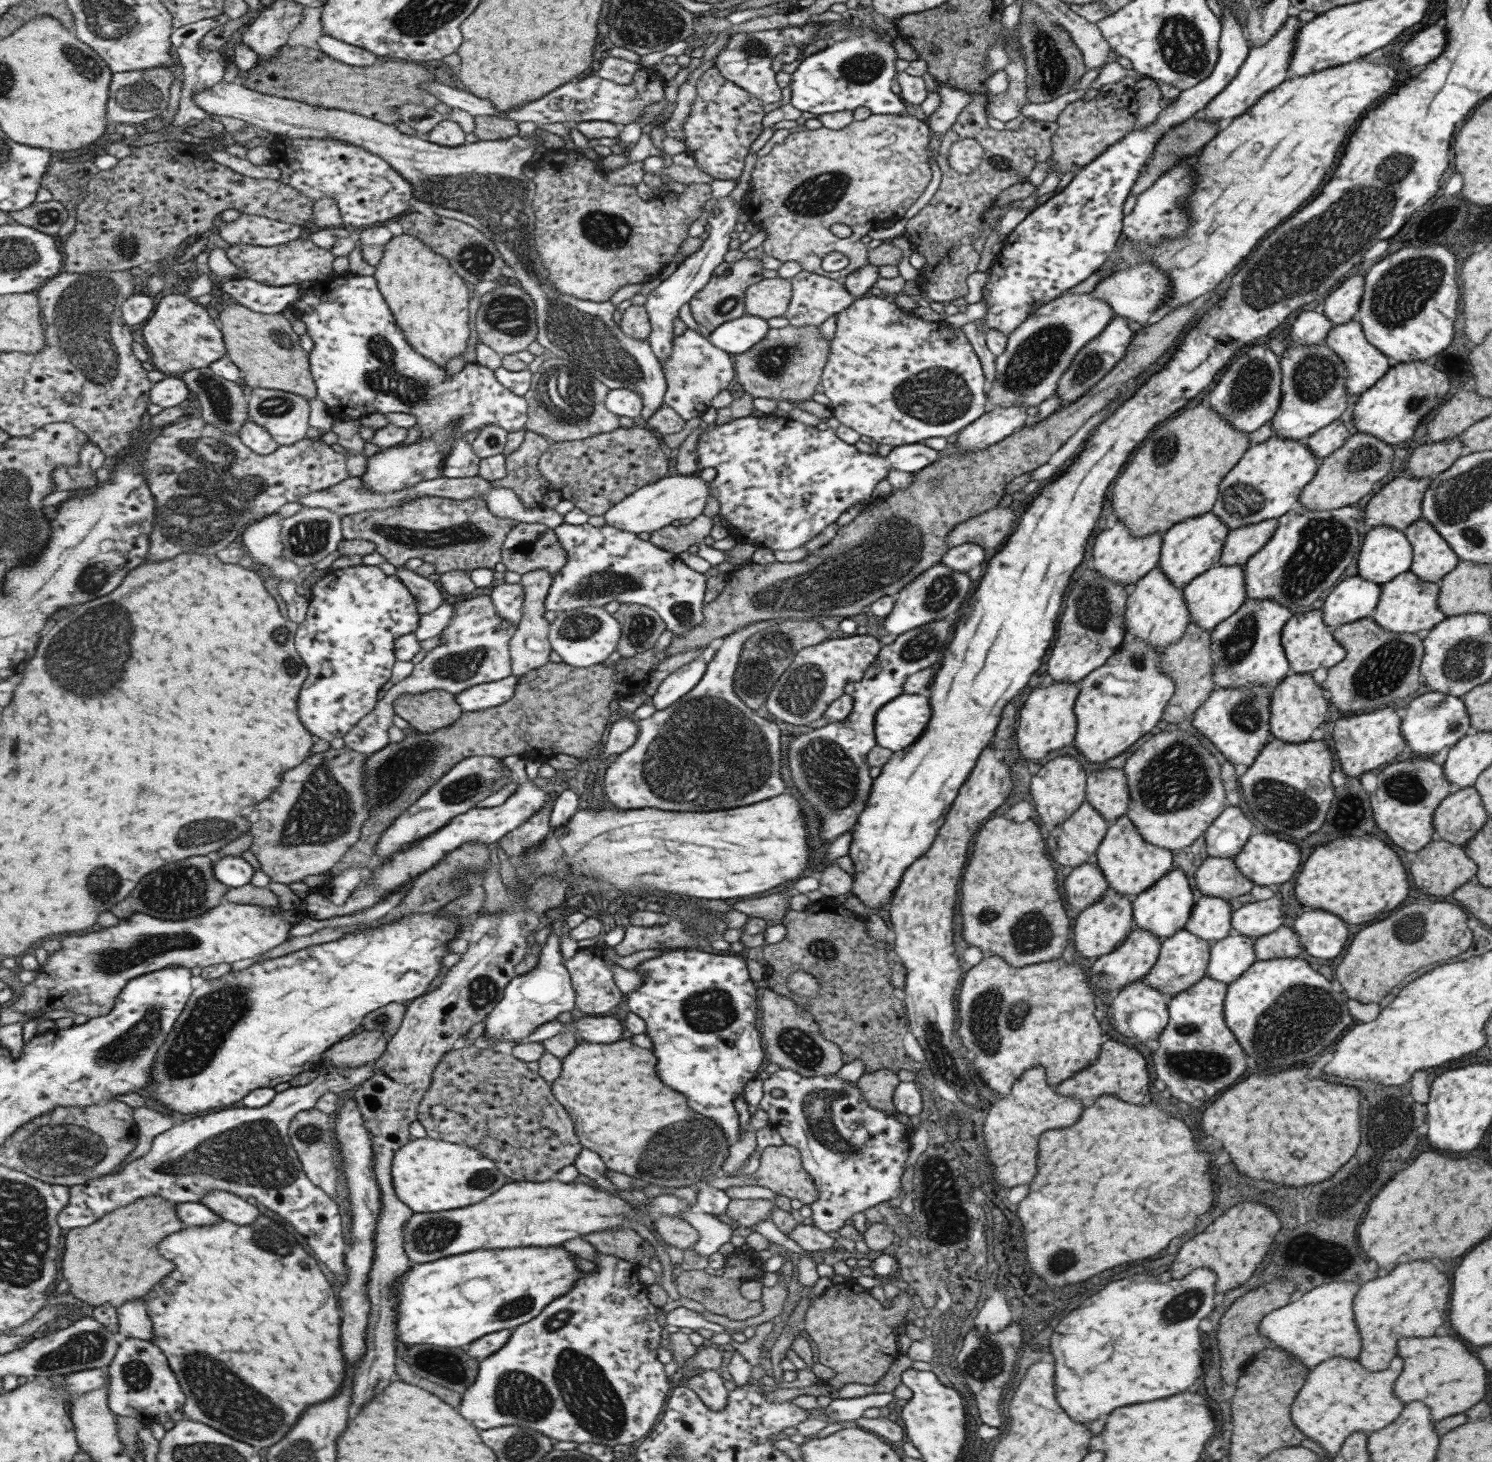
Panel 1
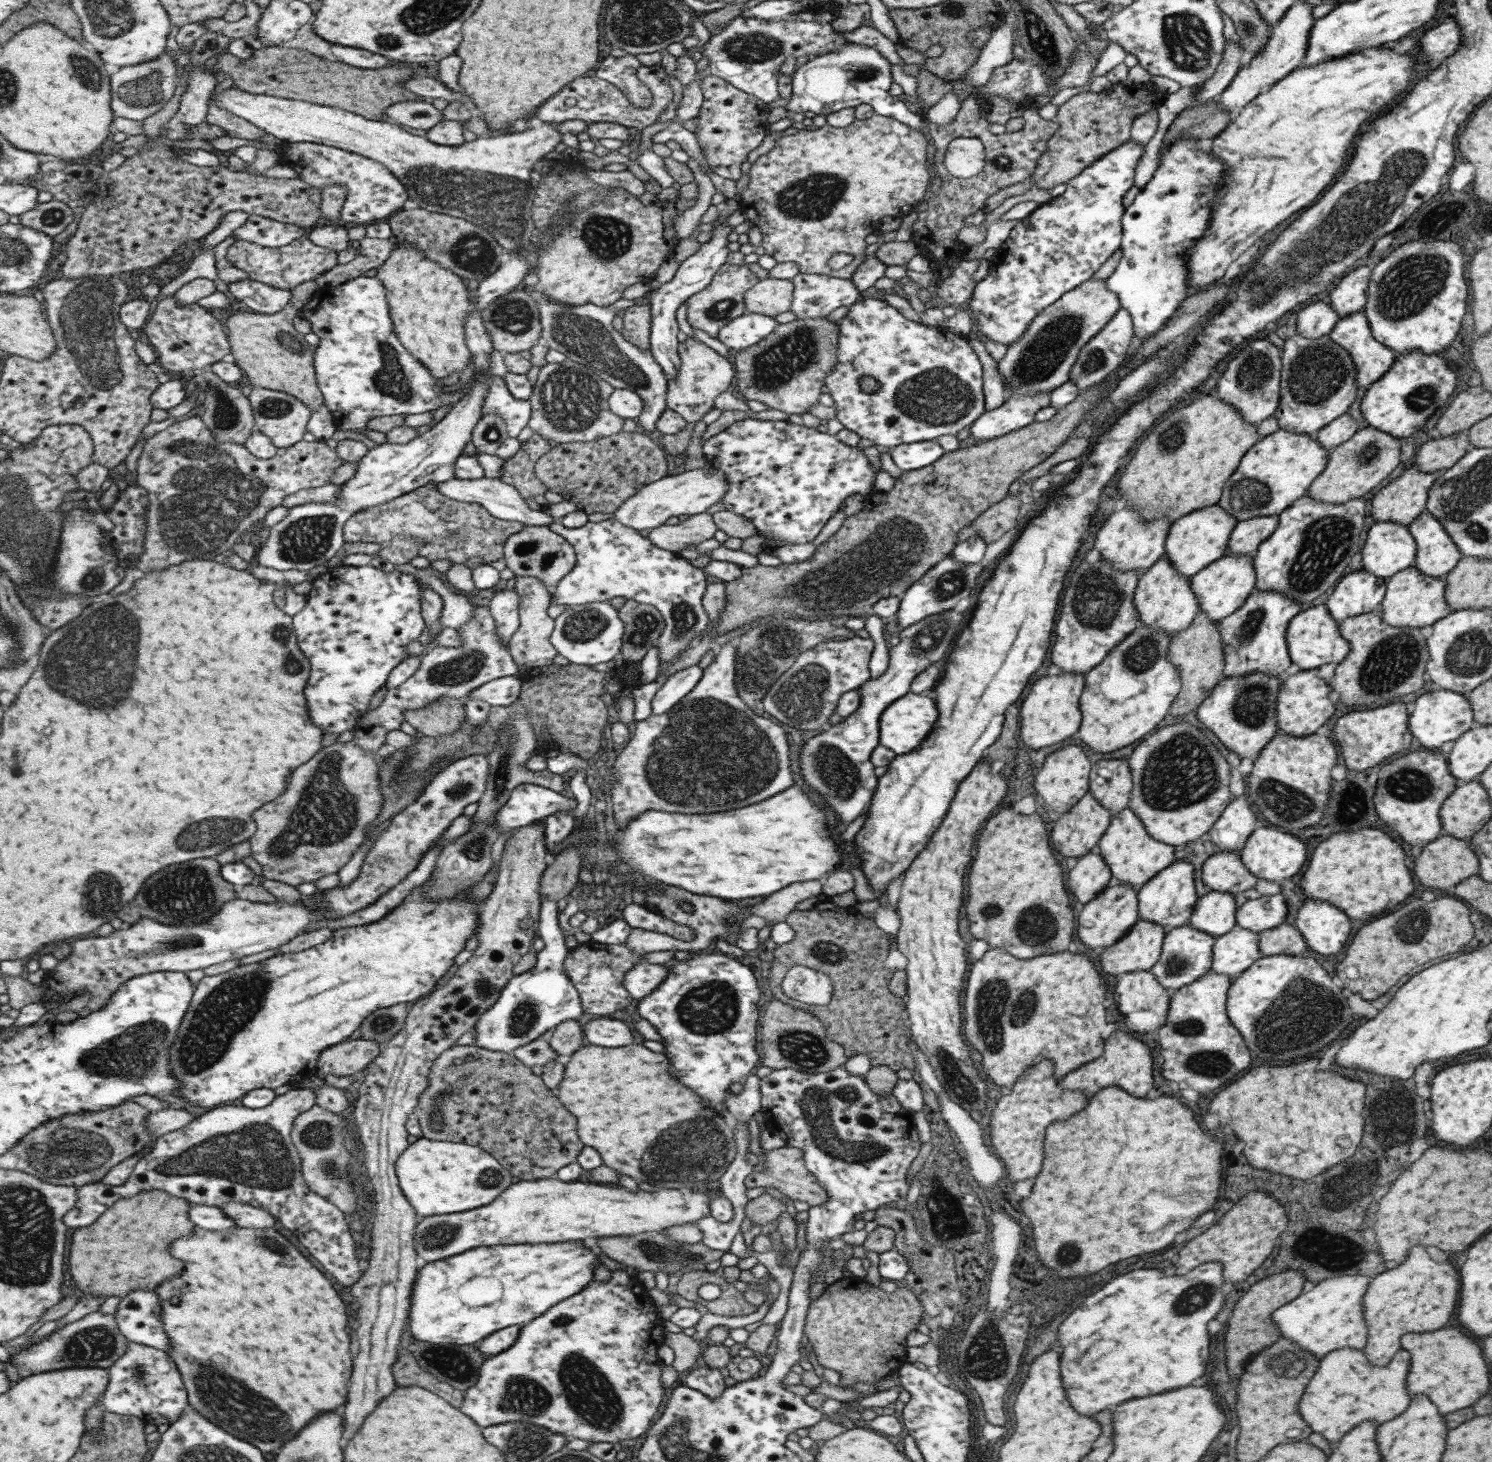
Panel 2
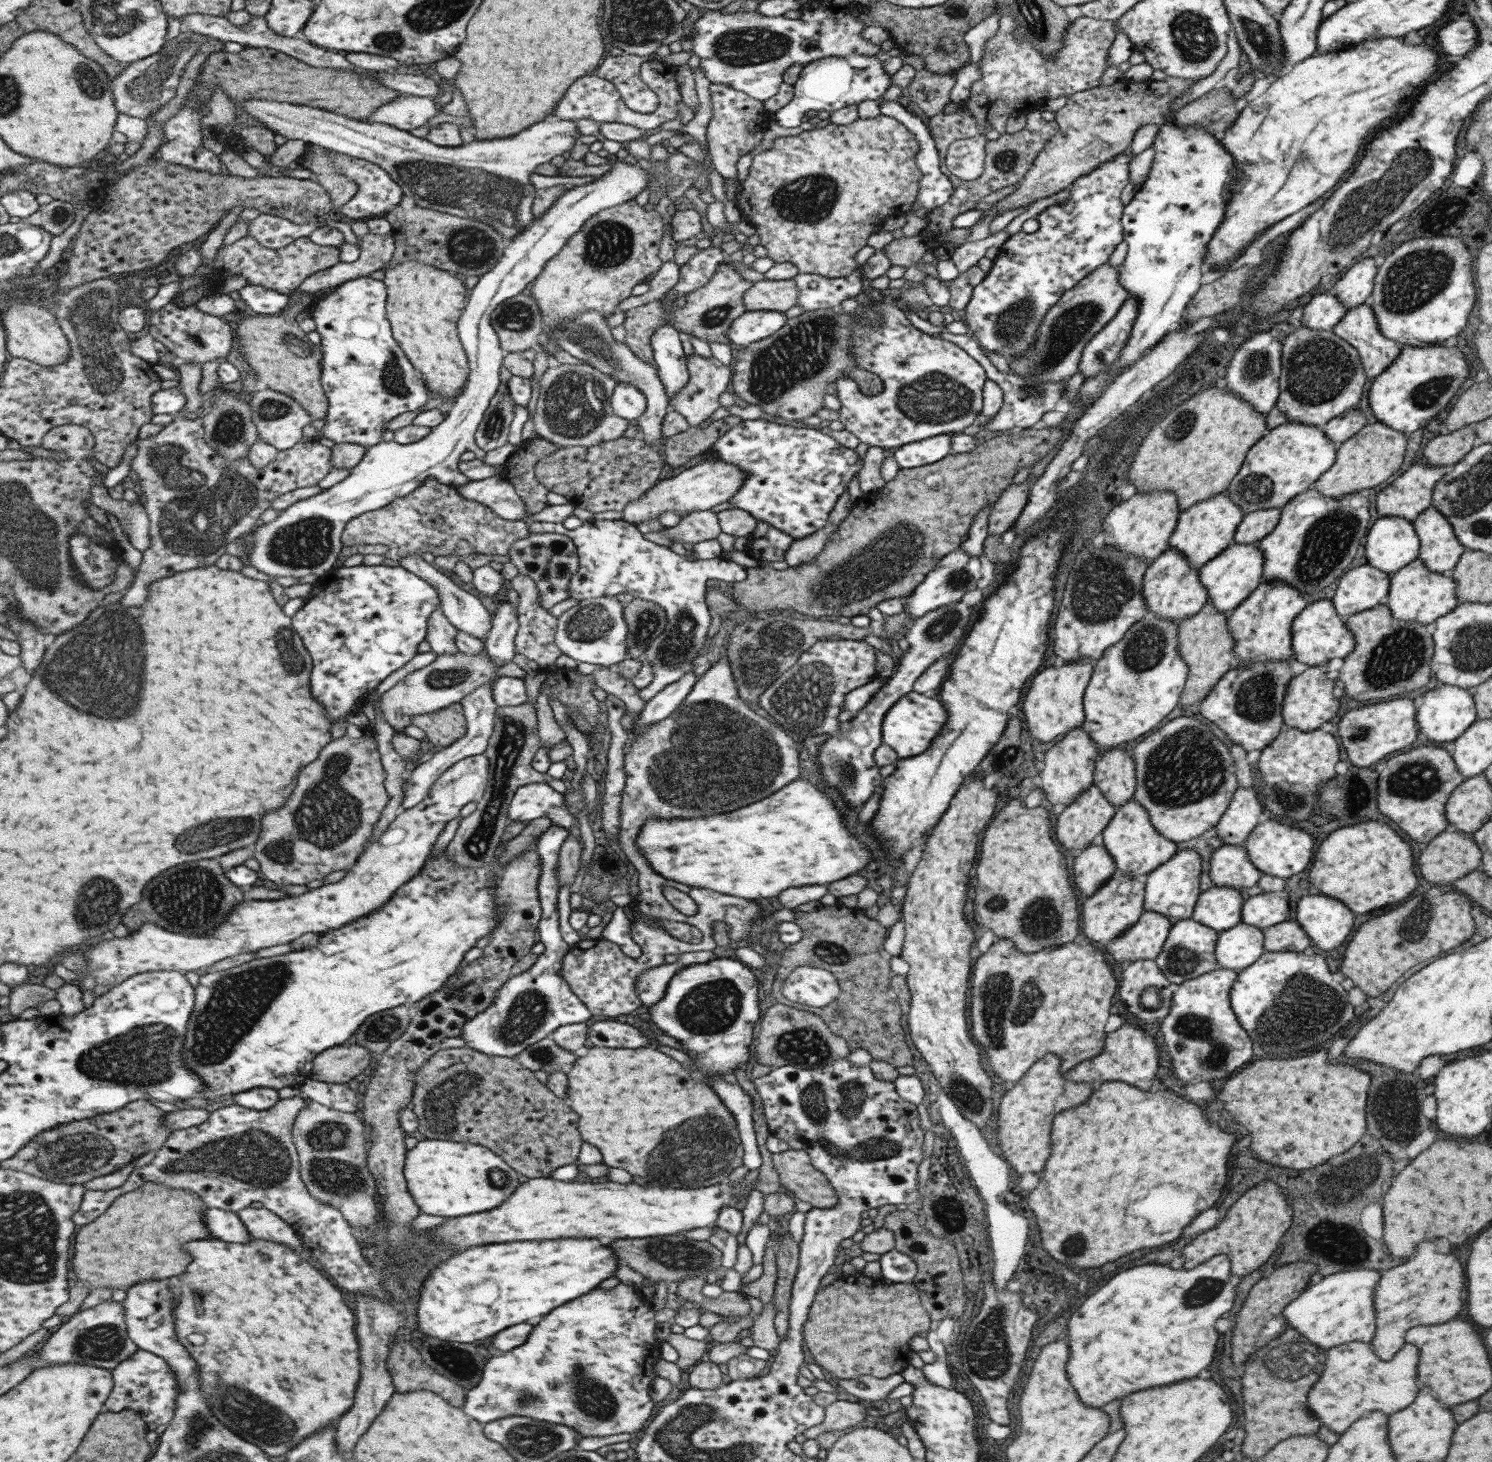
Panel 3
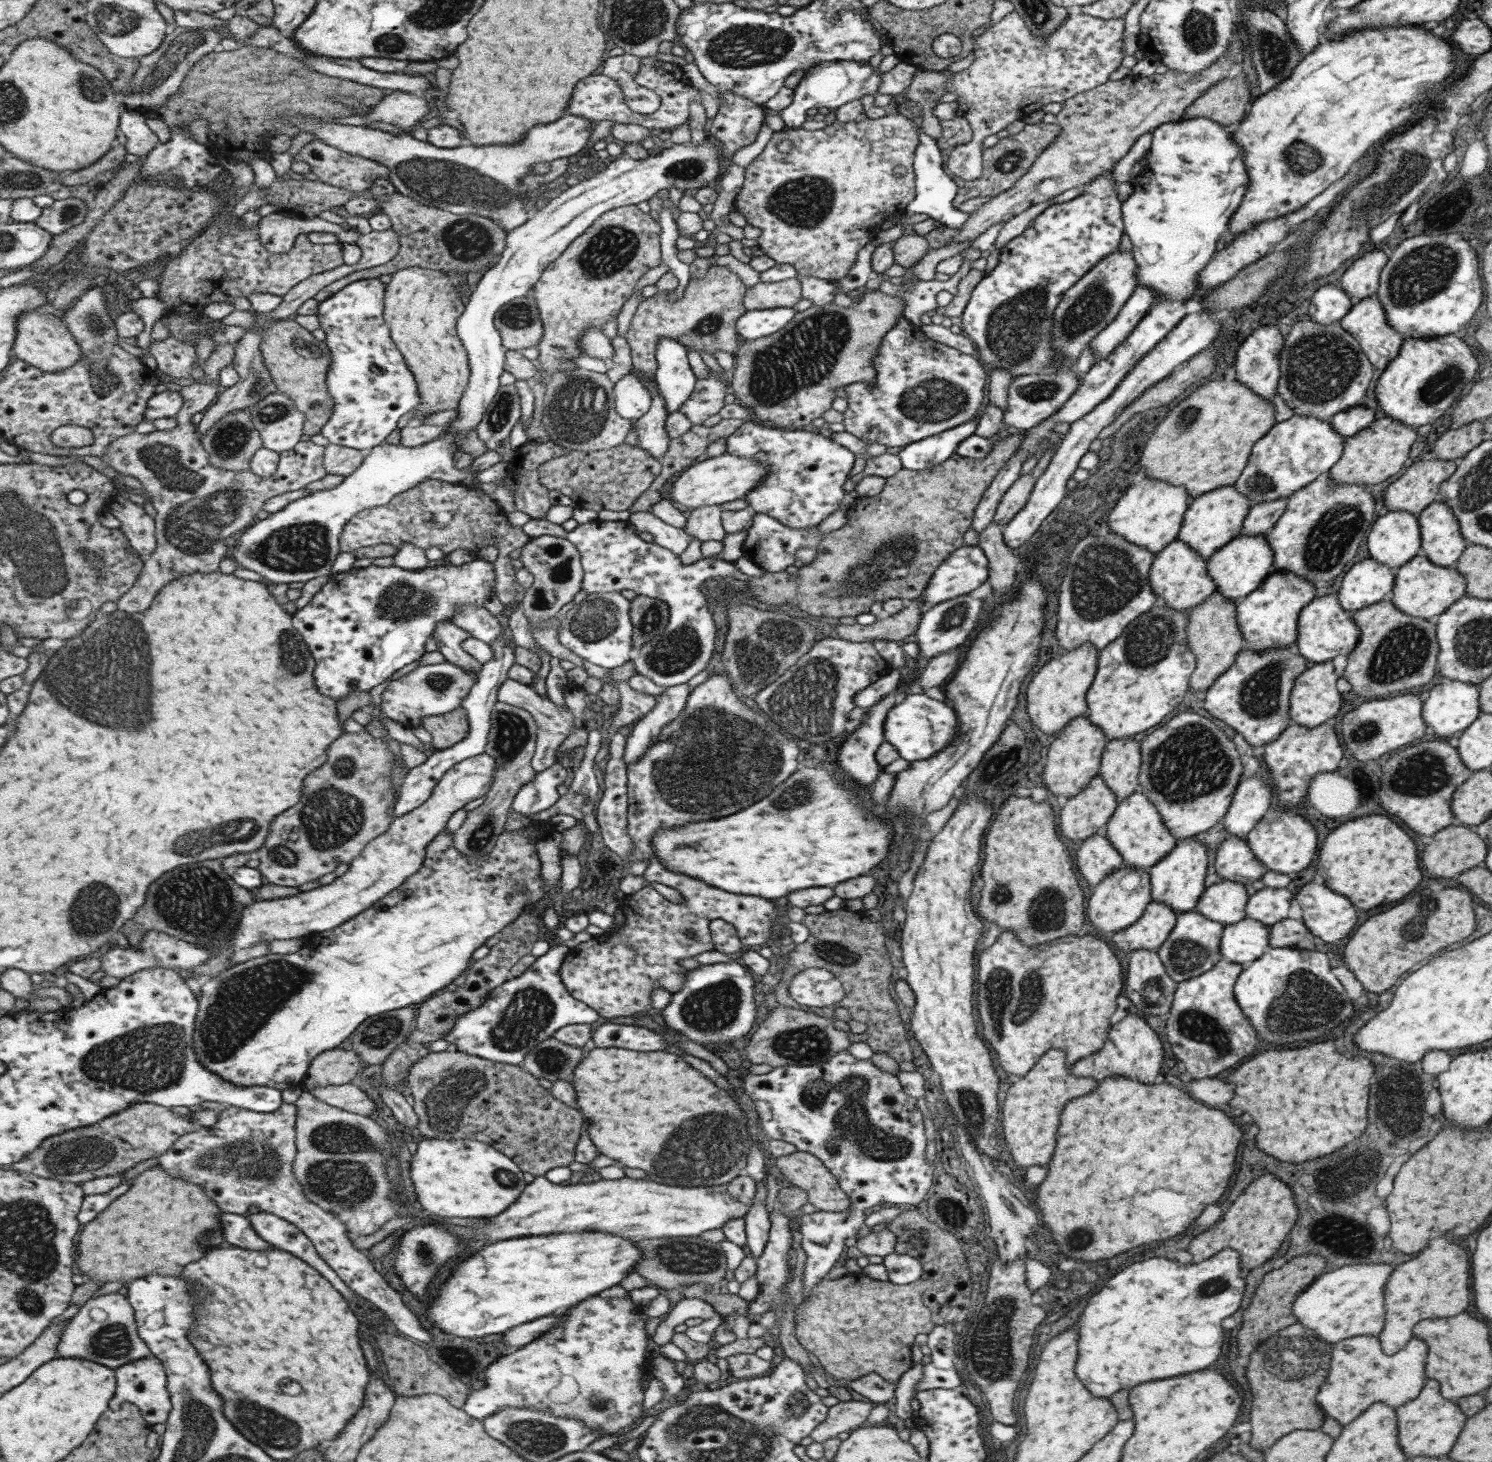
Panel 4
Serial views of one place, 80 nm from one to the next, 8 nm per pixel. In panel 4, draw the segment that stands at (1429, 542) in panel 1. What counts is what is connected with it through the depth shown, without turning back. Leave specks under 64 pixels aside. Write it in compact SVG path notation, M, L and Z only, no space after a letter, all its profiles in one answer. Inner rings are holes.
M1441 500L1429 504L1417 517L1420 550L1435 566L1451 568L1456 565L1466 540L1461 537L1457 519Z

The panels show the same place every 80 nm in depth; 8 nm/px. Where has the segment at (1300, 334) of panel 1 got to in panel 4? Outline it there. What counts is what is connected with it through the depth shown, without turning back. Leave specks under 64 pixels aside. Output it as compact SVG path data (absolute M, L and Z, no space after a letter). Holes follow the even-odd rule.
M1327 283L1316 289L1311 296L1307 312L1308 320L1327 326L1340 321L1351 306L1349 297L1340 286Z

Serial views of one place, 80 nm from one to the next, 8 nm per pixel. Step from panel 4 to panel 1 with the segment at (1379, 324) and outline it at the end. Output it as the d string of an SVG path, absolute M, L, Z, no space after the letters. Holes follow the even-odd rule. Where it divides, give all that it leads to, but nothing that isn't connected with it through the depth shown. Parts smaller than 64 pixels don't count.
M1356 319L1348 320L1345 324L1338 324L1329 329L1323 343L1328 346L1341 360L1346 368L1345 392L1349 395L1359 394L1371 388L1390 367L1385 355L1381 354L1372 344L1369 344L1363 336L1361 325Z

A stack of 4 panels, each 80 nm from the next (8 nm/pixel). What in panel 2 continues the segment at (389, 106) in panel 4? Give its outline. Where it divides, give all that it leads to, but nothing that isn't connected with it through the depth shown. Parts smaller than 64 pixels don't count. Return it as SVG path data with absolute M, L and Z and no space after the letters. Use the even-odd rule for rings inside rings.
M430 100L397 103L390 106L386 113L390 123L403 124L427 132L444 121L443 112L437 110Z

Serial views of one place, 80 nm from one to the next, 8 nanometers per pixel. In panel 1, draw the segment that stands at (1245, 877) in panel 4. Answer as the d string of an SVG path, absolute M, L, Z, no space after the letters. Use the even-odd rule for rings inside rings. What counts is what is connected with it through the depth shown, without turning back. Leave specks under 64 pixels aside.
M1207 856L1195 870L1193 880L1202 895L1223 900L1247 894L1254 885L1237 870L1232 857Z

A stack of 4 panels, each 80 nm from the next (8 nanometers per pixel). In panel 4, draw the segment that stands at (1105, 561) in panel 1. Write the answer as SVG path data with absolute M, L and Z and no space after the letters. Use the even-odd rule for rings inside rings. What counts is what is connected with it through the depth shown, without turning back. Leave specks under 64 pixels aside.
M1145 476L1145 480L1140 478L1133 486L1127 487L1109 512L1109 532L1155 554L1176 539L1187 506L1189 496L1182 486L1171 486L1164 480L1149 480Z

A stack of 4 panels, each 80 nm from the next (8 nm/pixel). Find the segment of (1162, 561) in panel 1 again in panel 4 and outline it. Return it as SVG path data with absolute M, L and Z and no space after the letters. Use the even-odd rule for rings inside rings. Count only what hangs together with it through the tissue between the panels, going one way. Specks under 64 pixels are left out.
M1232 484L1219 486L1189 502L1175 540L1196 550L1201 559L1205 559L1206 562L1218 548L1241 534L1243 520L1250 508L1247 497L1244 494L1239 494Z

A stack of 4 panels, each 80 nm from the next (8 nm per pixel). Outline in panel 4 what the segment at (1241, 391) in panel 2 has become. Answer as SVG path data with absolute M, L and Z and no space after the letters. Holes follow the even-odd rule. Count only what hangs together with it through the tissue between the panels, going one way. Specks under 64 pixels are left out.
M1263 325L1247 335L1237 348L1233 368L1237 382L1248 386L1257 396L1271 399L1276 392L1280 375L1279 353L1282 349L1283 336L1276 326Z

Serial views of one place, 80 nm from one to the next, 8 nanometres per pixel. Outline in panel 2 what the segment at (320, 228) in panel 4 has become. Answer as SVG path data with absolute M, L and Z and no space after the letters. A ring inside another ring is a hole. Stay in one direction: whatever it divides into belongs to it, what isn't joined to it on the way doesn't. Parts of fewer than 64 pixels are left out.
M258 215L249 218L231 234L235 240L255 242L269 248L281 248L296 241L302 236L308 235L310 229L294 224L287 224Z

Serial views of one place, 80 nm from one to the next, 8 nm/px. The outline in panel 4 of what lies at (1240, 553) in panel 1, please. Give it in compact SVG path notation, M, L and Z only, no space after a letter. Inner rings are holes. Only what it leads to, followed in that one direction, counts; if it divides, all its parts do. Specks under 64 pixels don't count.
M1287 498L1254 504L1247 512L1240 533L1243 535L1264 535L1281 517L1287 506Z

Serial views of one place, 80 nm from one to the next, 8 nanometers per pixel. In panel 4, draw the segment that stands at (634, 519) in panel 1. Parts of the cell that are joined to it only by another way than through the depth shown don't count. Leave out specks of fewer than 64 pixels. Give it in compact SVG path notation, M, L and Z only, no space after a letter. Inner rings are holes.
M722 453L700 462L693 462L662 494L683 512L697 509L701 506L720 505L744 496L766 475L766 466L754 458L741 457L736 454Z

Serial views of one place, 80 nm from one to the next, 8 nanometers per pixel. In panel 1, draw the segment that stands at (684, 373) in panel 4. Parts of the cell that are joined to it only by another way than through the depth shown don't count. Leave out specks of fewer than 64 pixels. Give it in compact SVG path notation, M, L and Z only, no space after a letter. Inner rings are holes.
M728 195L717 200L709 198L704 203L702 212L706 223L709 224L706 240L702 242L699 250L684 257L683 262L678 263L676 269L647 294L644 304L650 324L650 333L647 339L659 362L668 359L673 338L673 319L677 316L677 310L681 305L689 302L696 292L704 288L712 270L723 260L722 256L729 248L727 244L731 240L733 226L737 222L737 216L741 213L740 203L732 201Z

